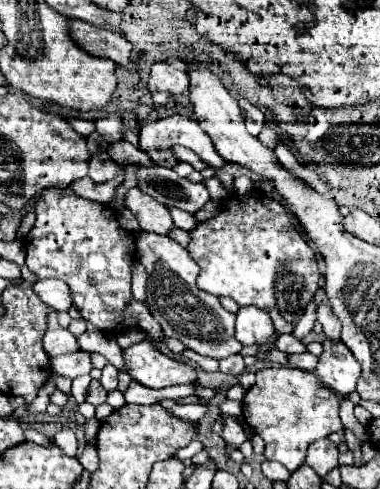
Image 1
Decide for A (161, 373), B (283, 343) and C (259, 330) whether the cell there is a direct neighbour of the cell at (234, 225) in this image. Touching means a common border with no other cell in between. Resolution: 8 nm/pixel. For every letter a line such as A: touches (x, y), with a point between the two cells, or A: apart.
A: apart
B: touches (284, 333)
C: touches (265, 312)

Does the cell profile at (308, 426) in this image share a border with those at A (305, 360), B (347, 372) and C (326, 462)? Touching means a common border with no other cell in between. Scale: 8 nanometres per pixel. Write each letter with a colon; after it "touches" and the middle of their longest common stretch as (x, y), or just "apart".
A: touches (301, 368)
B: touches (325, 384)
C: touches (310, 444)

